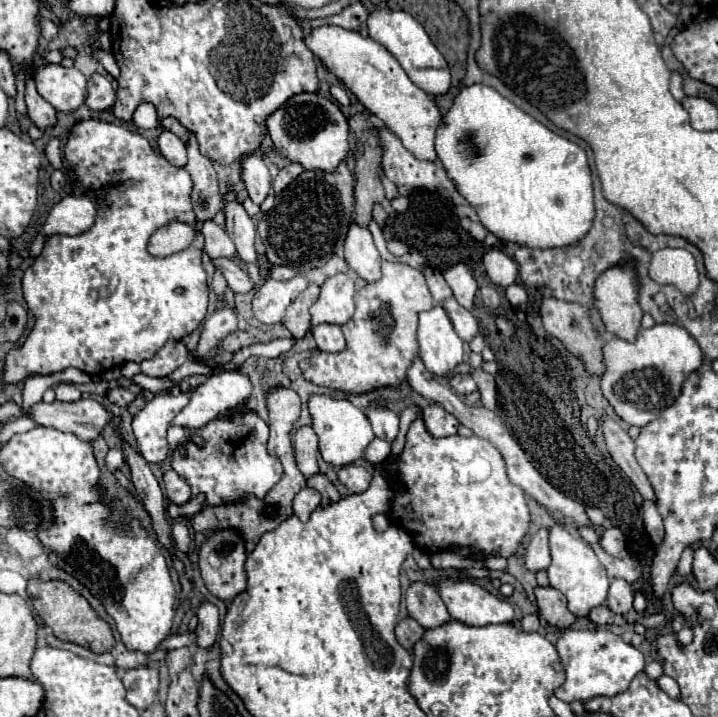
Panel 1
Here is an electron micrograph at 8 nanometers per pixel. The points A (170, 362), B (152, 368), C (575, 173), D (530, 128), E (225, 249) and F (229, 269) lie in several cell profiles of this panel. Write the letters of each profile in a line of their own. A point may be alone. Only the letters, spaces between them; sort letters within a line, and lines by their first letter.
A B
C D
E
F

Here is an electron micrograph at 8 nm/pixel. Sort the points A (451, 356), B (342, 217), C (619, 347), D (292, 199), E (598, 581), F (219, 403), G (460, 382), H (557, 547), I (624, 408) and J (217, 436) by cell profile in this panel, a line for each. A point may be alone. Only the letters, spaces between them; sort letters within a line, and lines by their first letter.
A
B D
C I
E H
F
G
J

